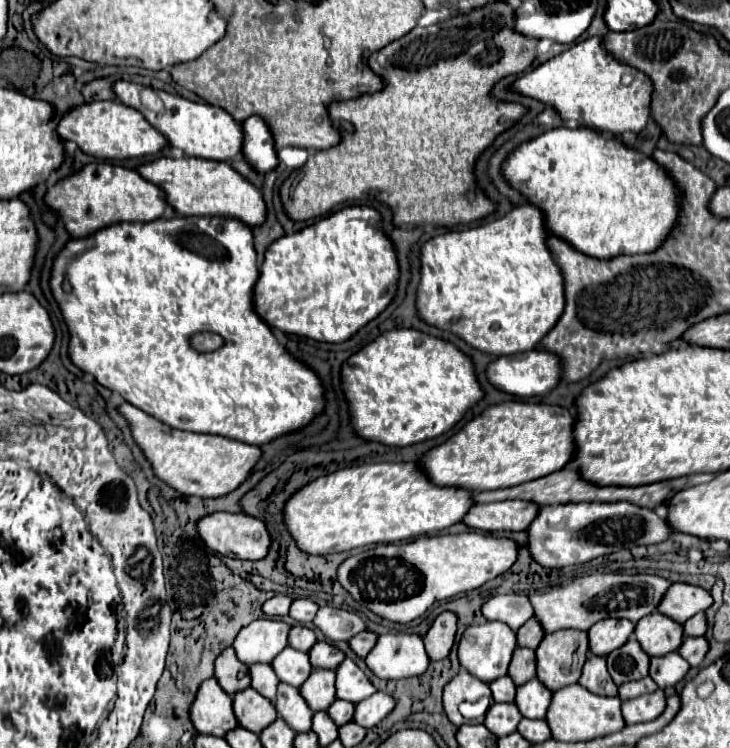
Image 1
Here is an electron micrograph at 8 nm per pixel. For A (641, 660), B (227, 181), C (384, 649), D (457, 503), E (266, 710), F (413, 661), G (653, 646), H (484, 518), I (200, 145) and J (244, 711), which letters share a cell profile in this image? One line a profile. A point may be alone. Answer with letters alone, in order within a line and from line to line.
A
B
C F
D
E J
G
H
I

